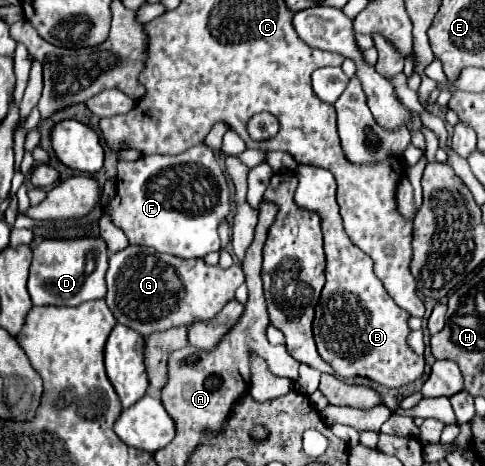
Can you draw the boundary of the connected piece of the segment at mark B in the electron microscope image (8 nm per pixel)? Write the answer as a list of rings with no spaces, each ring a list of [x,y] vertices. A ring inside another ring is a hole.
[[[298,165],[298,189],[294,201],[302,209],[312,209],[322,217],[326,251],[326,285],[316,305],[314,341],[320,357],[338,377],[368,377],[384,387],[402,387],[416,381],[424,371],[424,357],[410,351],[406,335],[408,313],[400,309],[386,293],[372,271],[372,259],[358,249],[344,233],[336,203],[336,181],[330,171]]]

